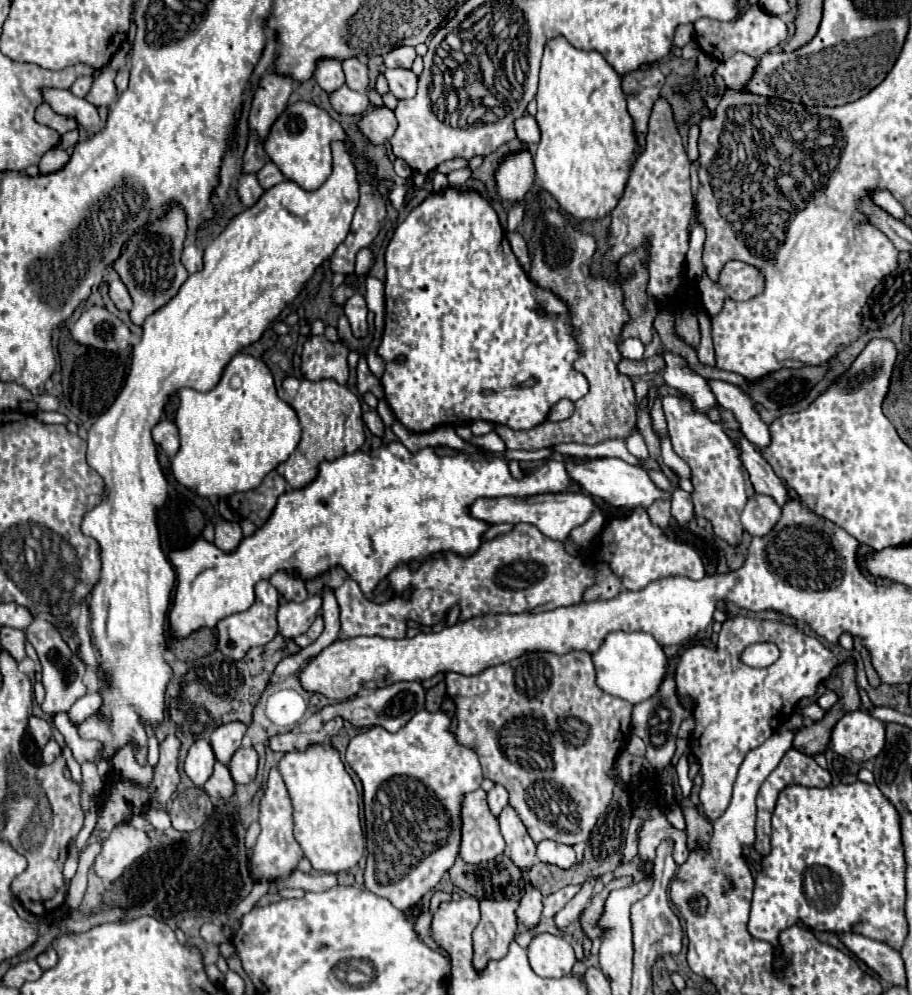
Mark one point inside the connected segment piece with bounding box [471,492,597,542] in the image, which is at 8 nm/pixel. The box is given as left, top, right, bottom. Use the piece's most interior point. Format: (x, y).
(555, 515)

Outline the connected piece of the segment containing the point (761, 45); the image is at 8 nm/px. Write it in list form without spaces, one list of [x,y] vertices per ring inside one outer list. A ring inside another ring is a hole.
[[[759,6],[747,10],[747,14],[737,22],[719,22],[719,20],[697,20],[695,22],[695,38],[701,50],[719,62],[731,58],[735,52],[745,52],[753,58],[761,58],[765,52],[775,48],[787,38],[787,26],[779,16],[771,16],[763,12]]]

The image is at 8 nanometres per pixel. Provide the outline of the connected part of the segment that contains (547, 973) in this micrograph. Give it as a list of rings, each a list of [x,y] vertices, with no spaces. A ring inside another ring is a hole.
[[[547,932],[533,936],[527,946],[527,956],[533,972],[543,978],[561,978],[571,974],[571,968],[577,960],[567,940]]]

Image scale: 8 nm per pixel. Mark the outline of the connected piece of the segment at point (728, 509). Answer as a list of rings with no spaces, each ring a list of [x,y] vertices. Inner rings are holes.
[[[665,396],[663,398],[663,412],[667,418],[669,438],[673,450],[689,464],[693,472],[693,504],[695,516],[705,516],[713,524],[715,536],[727,540],[729,544],[739,544],[743,526],[739,516],[745,508],[745,502],[755,492],[749,482],[745,482],[743,466],[739,464],[739,452],[735,452],[735,444],[727,440],[723,432],[723,424],[711,424],[707,416],[695,412],[691,400],[685,396]]]

